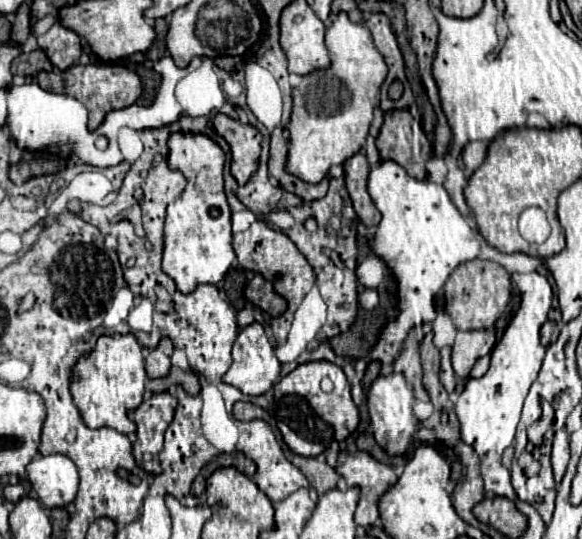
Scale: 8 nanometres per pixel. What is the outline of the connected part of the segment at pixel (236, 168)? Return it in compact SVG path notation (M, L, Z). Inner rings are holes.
M224 113L214 117L214 129L232 149L232 177L238 181L238 185L244 185L258 169L262 133L256 127L242 125Z

